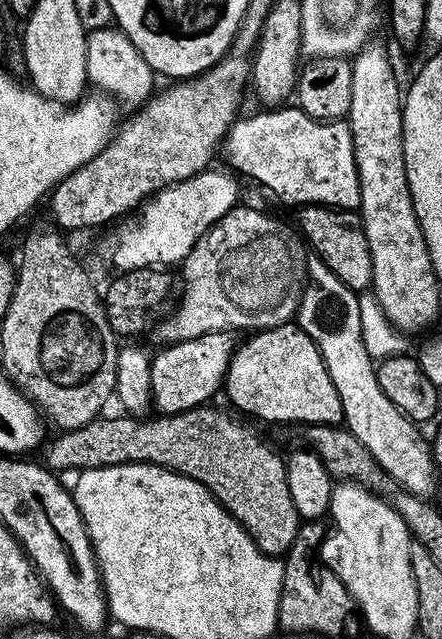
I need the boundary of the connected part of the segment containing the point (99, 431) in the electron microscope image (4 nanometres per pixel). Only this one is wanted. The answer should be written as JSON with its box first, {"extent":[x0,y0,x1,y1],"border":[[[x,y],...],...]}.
{"extent":[42,406,302,557],"border":[[[201,406],[172,415],[161,415],[158,418],[160,420],[127,414],[105,415],[91,420],[86,426],[78,426],[69,432],[61,431],[57,440],[49,439],[43,449],[42,463],[45,468],[57,474],[71,468],[109,468],[119,464],[157,464],[160,468],[169,468],[171,472],[194,478],[206,486],[215,500],[250,534],[258,550],[267,556],[283,557],[290,550],[302,523],[286,486],[285,457],[279,456],[262,437],[256,436],[250,425],[235,420],[230,413],[223,412],[220,408],[210,407],[212,406]]]}

